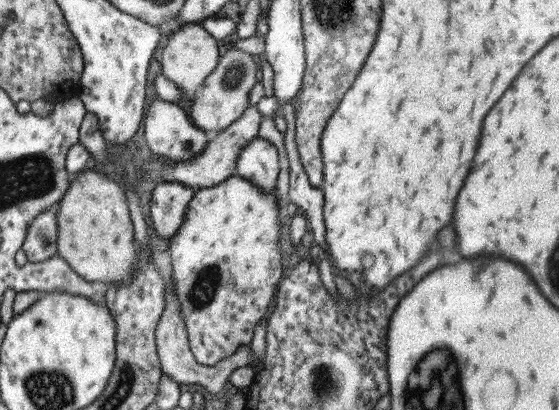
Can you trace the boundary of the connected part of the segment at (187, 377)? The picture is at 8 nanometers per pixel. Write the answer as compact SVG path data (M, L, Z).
M165 284L163 292L163 307L154 330L156 352L160 360L160 373L170 376L172 380L178 382L178 385L185 388L203 387L210 393L218 393L222 386L226 383L228 375L236 368L241 368L250 365L251 361L258 361L250 359L248 346L242 345L232 356L220 360L216 366L211 368L205 365L200 365L189 351L189 341L186 337L186 330L184 330L184 321L182 320L179 304L175 295L173 285Z

